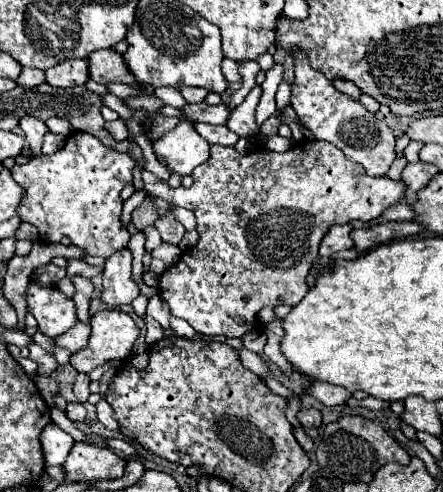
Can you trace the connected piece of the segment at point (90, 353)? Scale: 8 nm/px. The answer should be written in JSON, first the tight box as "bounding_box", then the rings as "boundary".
{"bounding_box":[71,310,139,372],"boundary":[[[101,310],[91,316],[91,336],[83,350],[71,356],[77,372],[91,372],[113,358],[127,358],[139,336],[137,324],[129,314],[119,310]]]}

